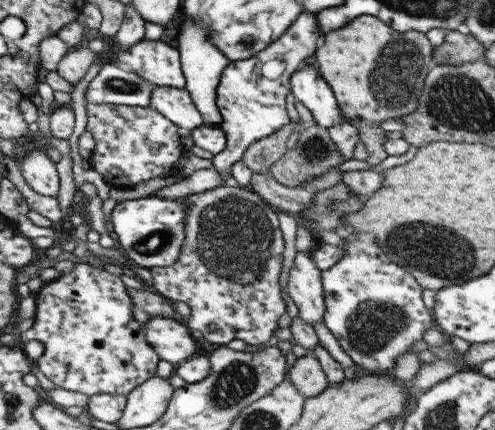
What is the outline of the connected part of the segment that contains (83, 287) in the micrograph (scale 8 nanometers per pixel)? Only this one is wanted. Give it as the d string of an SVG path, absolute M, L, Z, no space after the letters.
M78 264L70 270L70 273L43 284L33 295L35 313L32 325L26 331L16 334L16 337L20 345L32 339L42 343L44 350L33 361L34 366L56 388L77 391L88 396L98 393L126 395L131 389L154 376L159 357L146 343L142 326L133 319L130 311L132 302L118 277L110 275L104 269Z

